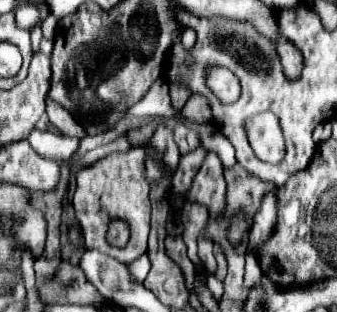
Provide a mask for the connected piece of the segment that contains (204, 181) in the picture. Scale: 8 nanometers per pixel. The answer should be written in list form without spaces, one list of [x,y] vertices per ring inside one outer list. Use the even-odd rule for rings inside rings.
[[[209,152],[200,169],[187,198],[191,202],[207,206],[211,216],[219,216],[225,208],[225,192],[227,192],[227,184],[221,176],[224,175],[222,162],[215,152]]]

